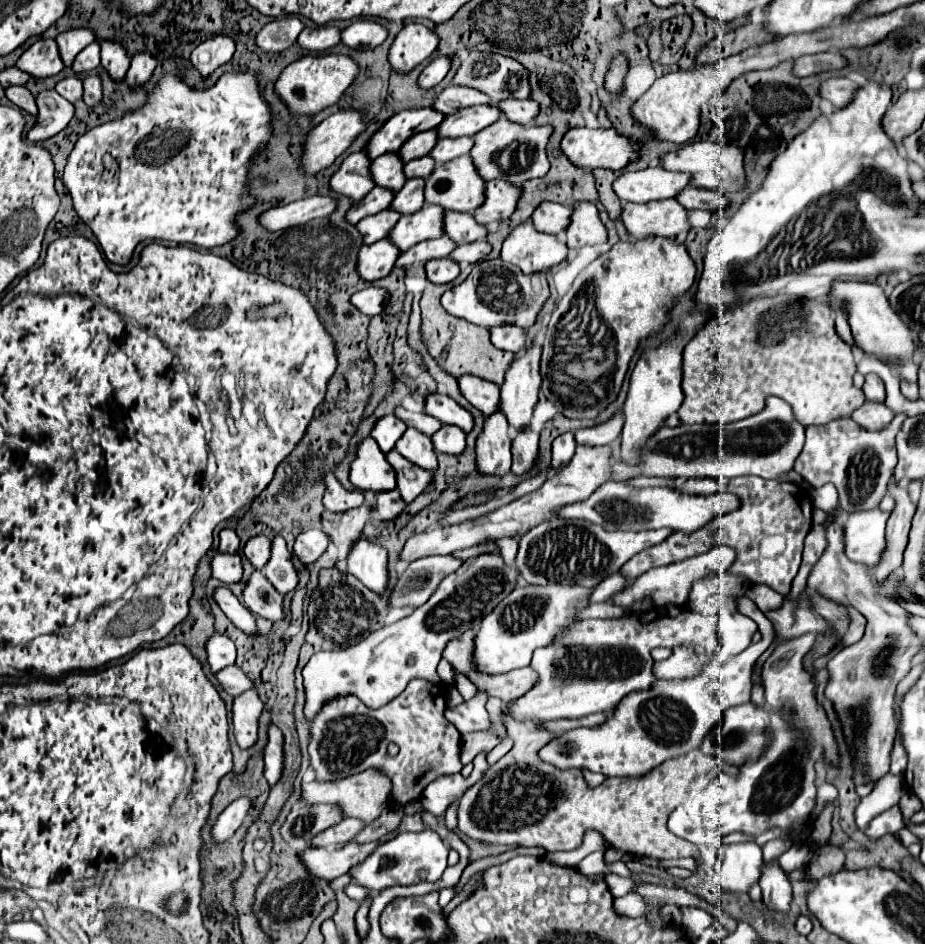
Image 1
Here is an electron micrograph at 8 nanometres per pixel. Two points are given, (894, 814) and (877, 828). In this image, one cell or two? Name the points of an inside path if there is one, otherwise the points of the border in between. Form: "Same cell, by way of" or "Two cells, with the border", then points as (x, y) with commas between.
Same cell, by way of (879, 825)

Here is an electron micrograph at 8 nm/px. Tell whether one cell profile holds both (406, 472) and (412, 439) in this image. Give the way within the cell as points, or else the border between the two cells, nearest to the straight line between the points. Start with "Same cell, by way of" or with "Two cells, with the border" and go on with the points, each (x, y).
Two cells, with the border (394, 449), (401, 456), (409, 460), (409, 462), (415, 464), (415, 466), (432, 471)

